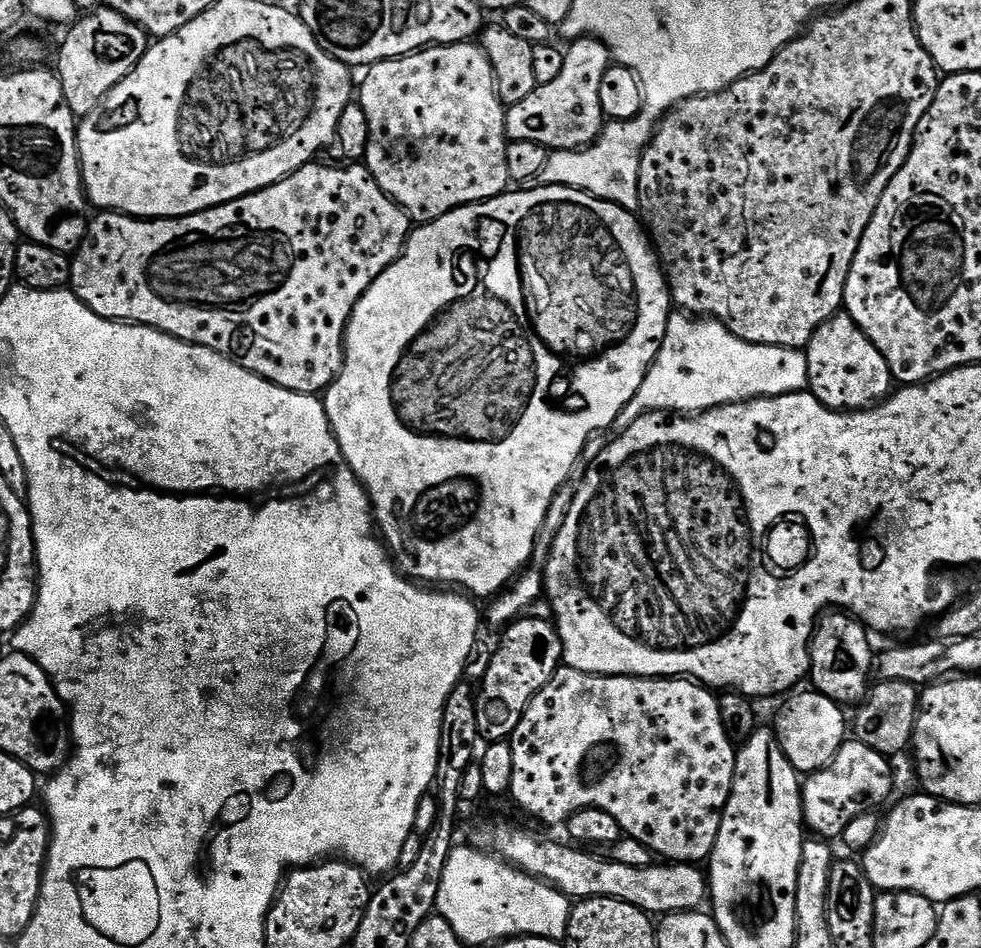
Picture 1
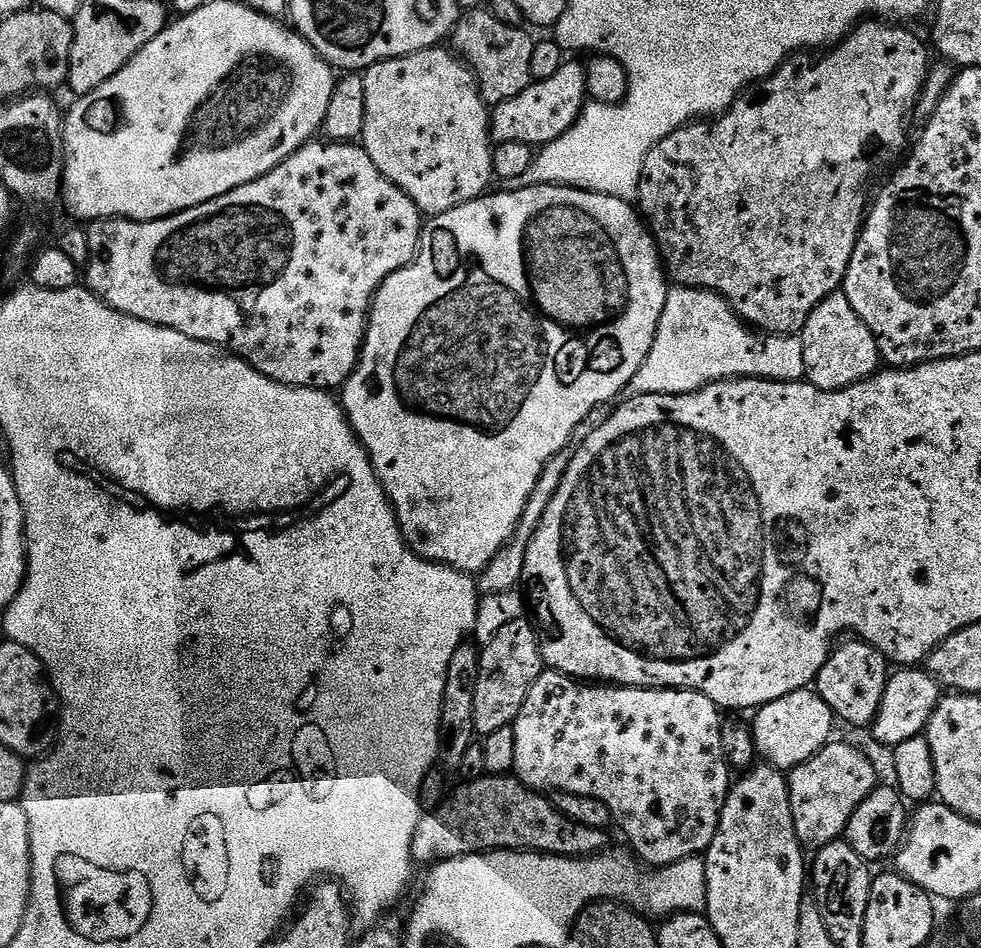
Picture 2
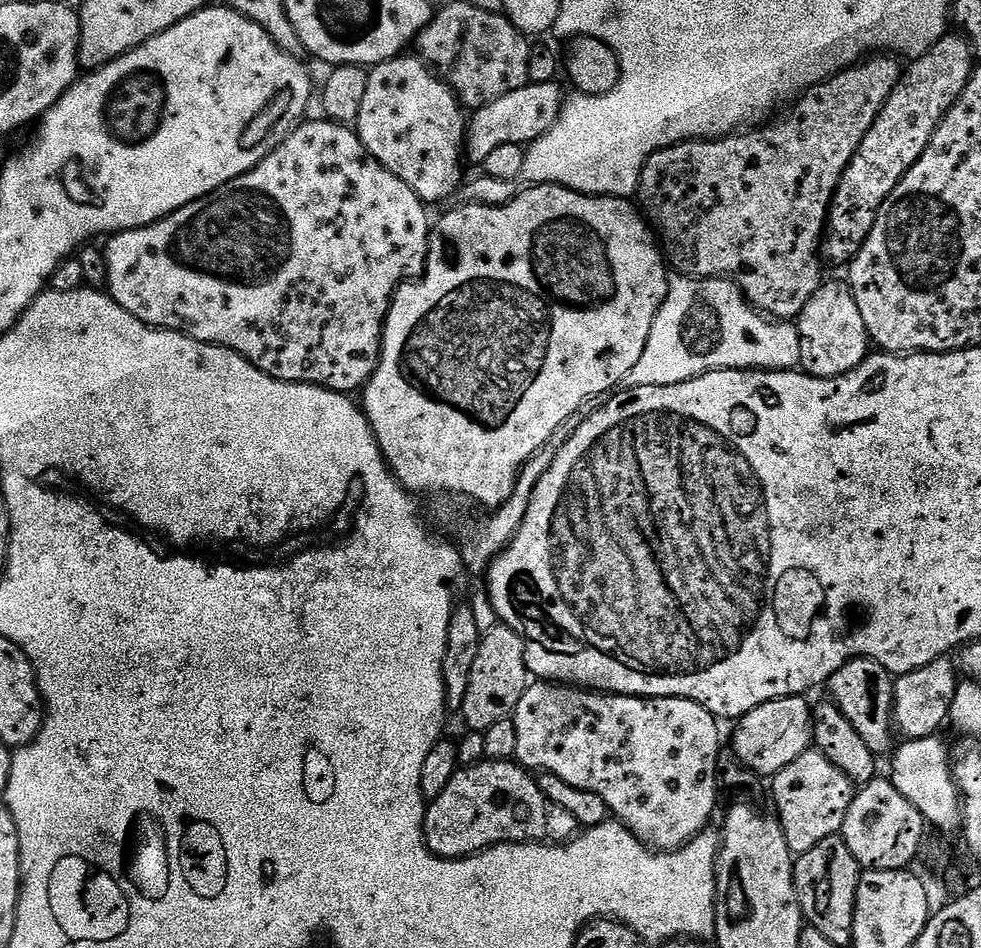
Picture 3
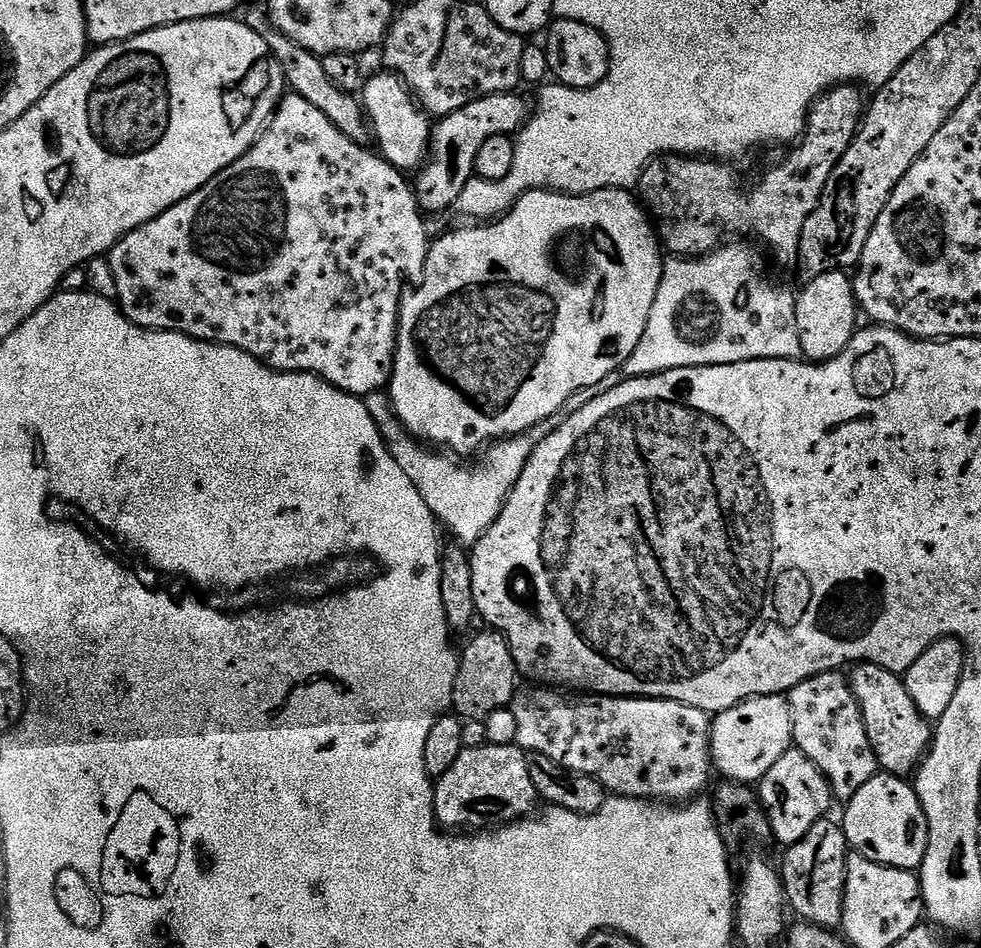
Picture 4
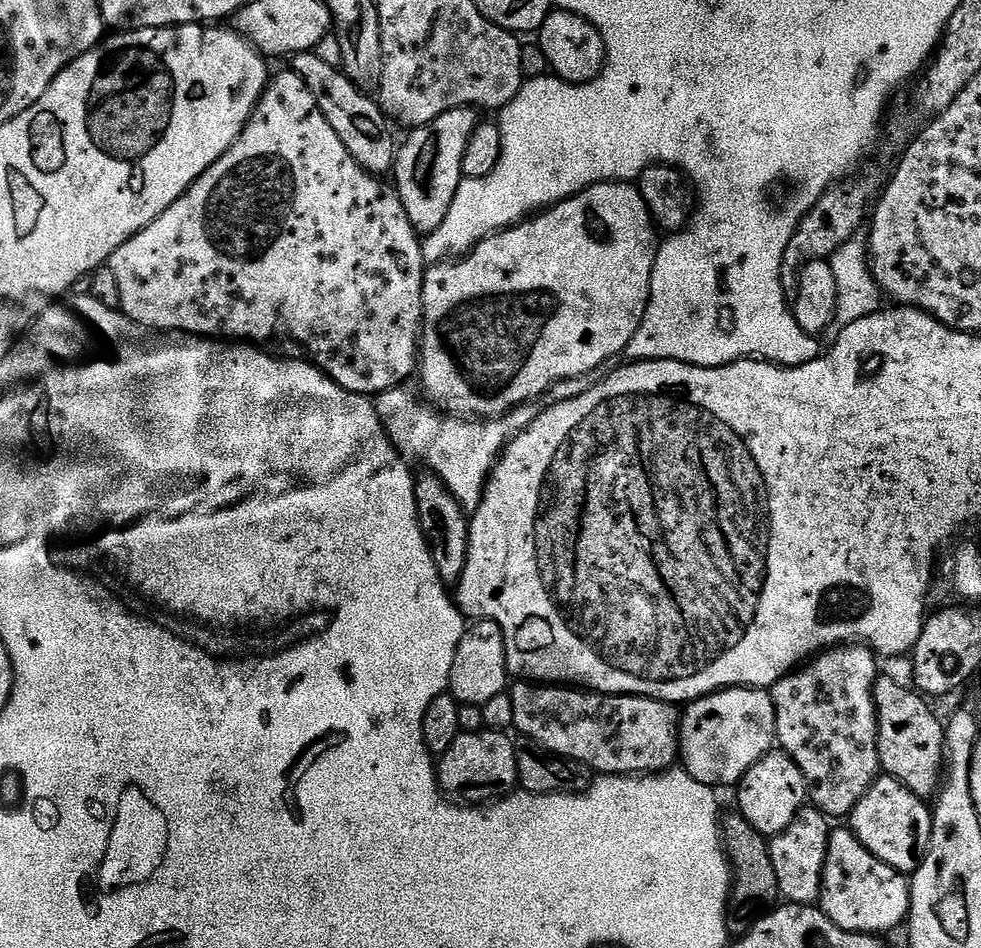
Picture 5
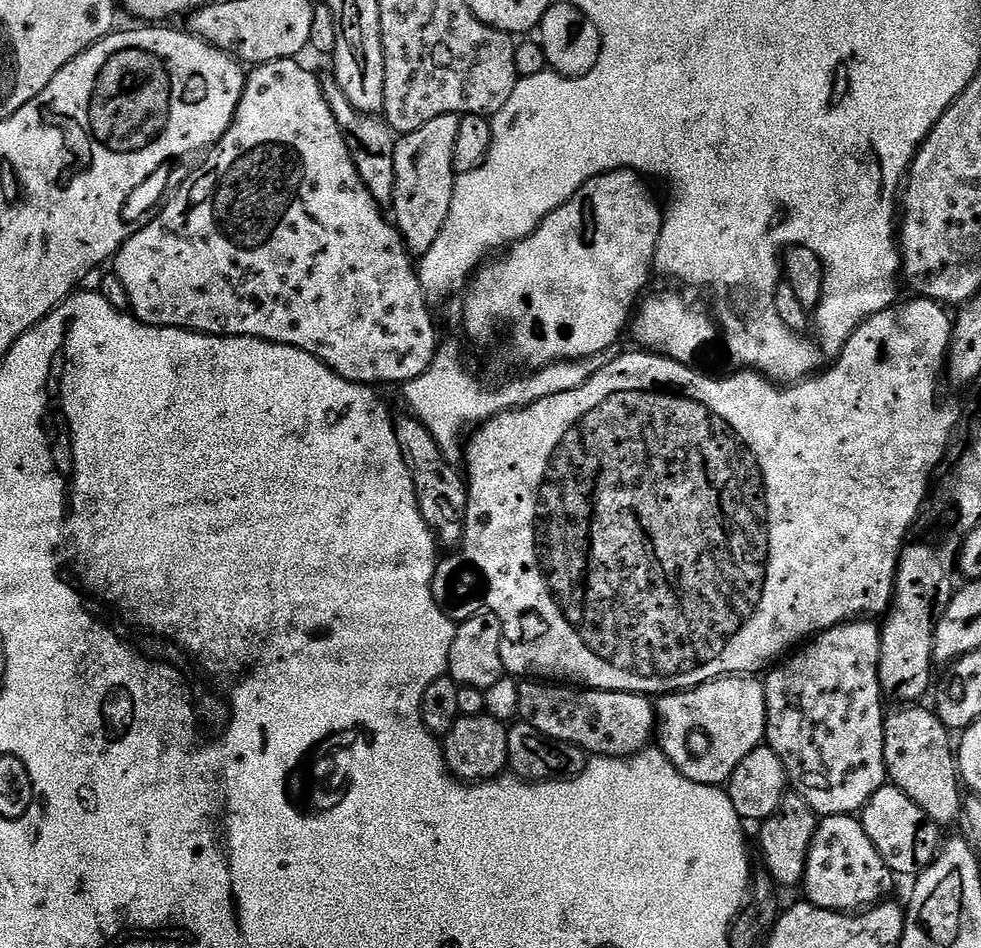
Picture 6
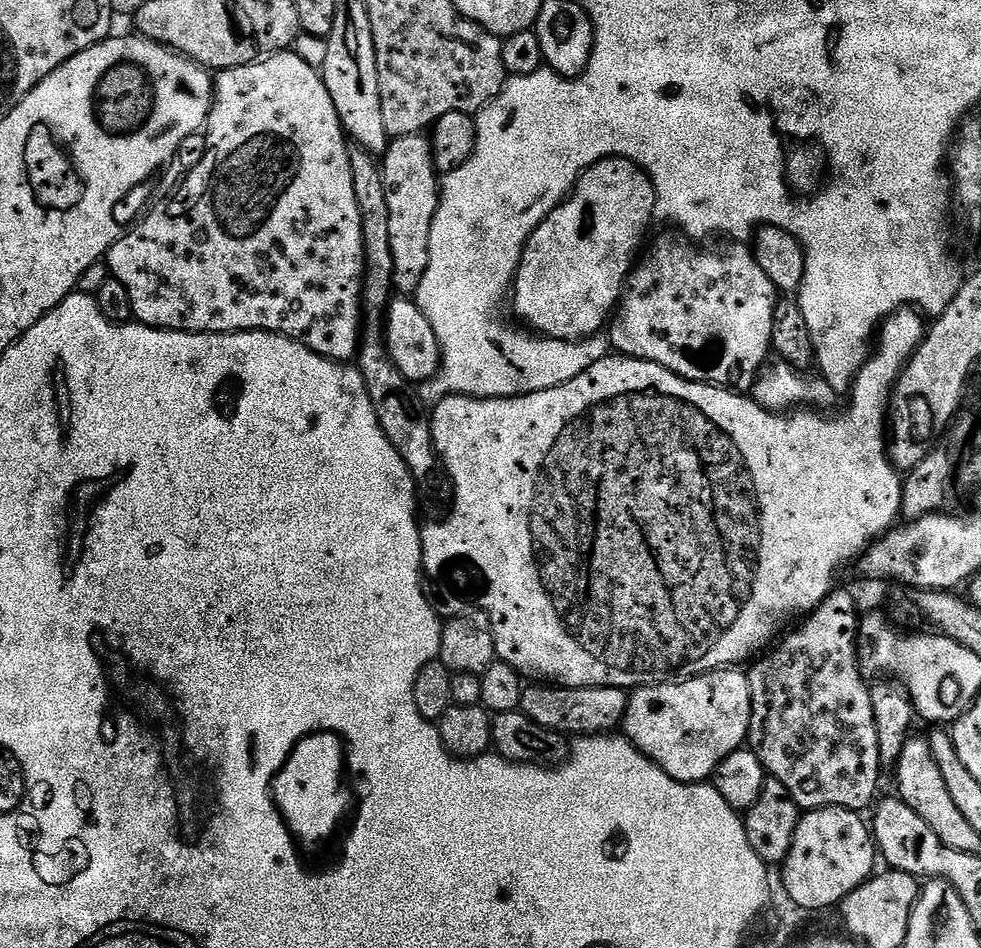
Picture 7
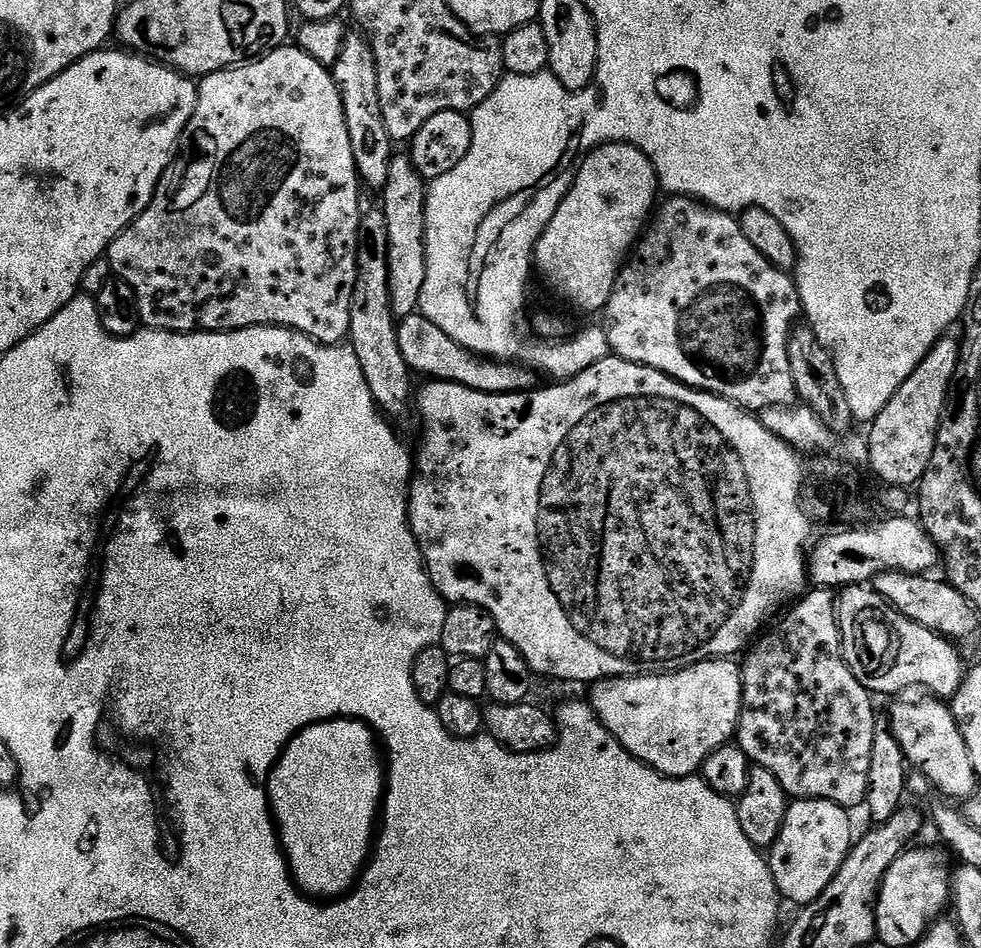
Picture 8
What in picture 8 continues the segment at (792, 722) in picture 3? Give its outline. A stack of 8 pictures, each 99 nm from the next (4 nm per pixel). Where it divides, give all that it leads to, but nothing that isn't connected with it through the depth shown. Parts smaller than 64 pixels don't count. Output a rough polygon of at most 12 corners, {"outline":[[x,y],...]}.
{"outline":[[741,665],[591,685],[600,724],[664,776],[736,735]]}

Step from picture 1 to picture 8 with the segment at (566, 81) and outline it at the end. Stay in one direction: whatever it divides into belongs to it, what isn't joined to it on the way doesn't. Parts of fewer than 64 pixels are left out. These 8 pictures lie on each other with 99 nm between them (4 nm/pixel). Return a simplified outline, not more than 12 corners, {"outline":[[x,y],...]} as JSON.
{"outline":[[393,155],[382,190],[392,315],[420,307],[426,182]]}

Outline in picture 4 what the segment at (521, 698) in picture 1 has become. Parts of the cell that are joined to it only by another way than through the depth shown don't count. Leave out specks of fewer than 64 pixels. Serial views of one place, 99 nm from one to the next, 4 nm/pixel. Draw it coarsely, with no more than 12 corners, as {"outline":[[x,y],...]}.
{"outline":[[475,633],[459,653],[452,708],[485,720],[509,707],[518,673],[508,640]]}

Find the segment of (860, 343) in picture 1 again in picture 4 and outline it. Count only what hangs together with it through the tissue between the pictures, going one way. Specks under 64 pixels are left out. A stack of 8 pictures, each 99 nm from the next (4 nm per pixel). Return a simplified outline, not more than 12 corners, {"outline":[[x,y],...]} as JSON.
{"outline":[[849,273],[795,299],[803,359],[833,360],[858,331]]}

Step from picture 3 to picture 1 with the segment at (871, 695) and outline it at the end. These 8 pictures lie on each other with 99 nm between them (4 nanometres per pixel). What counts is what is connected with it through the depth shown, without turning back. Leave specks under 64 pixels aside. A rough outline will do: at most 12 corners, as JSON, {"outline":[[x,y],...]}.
{"outline":[[843,610],[819,617],[811,687],[841,706],[870,691],[869,629]]}

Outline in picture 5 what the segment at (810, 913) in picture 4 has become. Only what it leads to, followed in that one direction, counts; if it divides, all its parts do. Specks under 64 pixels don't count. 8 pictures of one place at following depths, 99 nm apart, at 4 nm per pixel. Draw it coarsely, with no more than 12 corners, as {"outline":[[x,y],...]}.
{"outline":[[815,806],[768,841],[780,896],[815,905],[834,831]]}

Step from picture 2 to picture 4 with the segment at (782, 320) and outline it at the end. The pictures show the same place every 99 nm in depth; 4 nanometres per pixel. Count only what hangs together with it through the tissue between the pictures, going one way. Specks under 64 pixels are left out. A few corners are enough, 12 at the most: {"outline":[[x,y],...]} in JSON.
{"outline":[[841,84],[749,196],[731,163],[651,160],[638,196],[673,257],[760,236],[791,269],[866,100]]}

